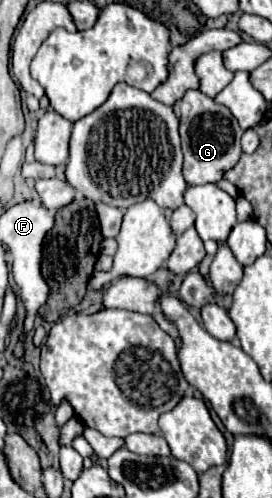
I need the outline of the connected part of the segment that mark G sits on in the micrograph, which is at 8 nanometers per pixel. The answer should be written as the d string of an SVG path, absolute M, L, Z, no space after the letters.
M187 90L185 96L173 106L175 116L179 118L179 134L185 154L183 176L187 184L209 184L219 182L227 170L231 170L241 156L241 134L237 120L229 112L229 108L213 102L213 98L205 96L199 90Z

